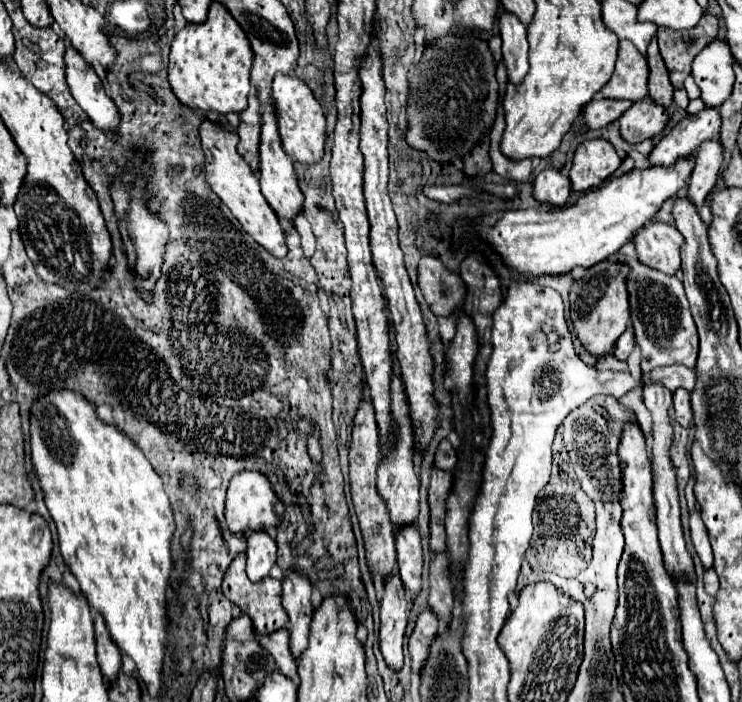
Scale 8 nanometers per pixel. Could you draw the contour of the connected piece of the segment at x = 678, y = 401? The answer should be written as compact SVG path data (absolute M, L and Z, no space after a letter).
M678 388L674 392L674 420L684 426L690 428L692 424L692 410L690 410L690 392Z

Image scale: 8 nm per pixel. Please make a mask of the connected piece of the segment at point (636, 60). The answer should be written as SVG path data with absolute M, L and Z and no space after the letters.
M620 40L616 70L602 88L602 96L614 100L632 100L632 102L642 100L648 96L646 78L648 78L646 58L638 50L634 50L632 42Z

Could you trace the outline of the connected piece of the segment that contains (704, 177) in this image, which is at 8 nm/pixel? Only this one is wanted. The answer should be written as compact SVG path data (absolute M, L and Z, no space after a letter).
M718 138L706 140L698 148L696 166L692 170L690 184L688 184L688 198L696 206L700 206L706 200L708 192L714 188L722 166L722 158L724 158L724 146L720 144Z

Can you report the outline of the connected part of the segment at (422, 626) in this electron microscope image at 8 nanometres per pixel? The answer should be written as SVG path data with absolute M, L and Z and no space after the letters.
M430 610L422 612L416 628L410 636L410 656L412 656L412 672L420 674L420 670L426 664L426 658L430 654L430 646L434 642L434 638L438 636L438 618L434 618L434 614Z

